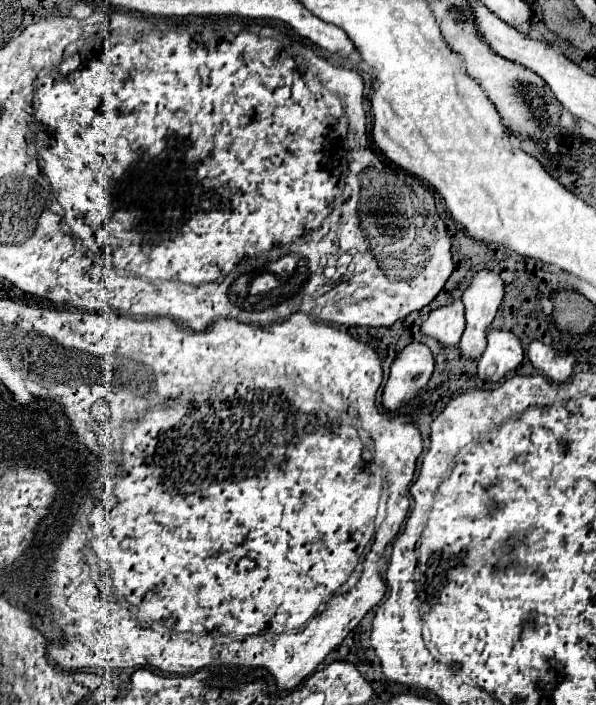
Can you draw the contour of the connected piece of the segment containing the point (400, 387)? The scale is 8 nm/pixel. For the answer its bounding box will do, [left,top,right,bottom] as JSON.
[384,344,434,410]

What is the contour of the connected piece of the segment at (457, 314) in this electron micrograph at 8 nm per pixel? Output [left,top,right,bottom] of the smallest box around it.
[422,300,464,346]

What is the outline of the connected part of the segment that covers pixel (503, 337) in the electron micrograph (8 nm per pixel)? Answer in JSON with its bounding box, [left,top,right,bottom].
[478,330,524,384]

